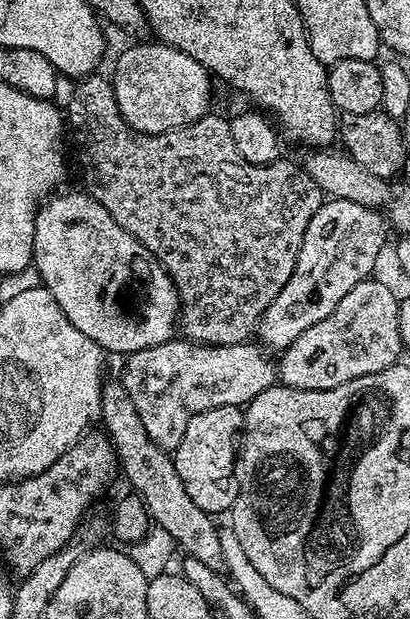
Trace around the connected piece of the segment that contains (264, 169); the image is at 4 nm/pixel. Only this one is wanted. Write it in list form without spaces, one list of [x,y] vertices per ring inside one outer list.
[[[102,73],[87,75],[85,79],[77,80],[73,87],[74,92],[71,93],[66,107],[64,106],[64,119],[69,130],[70,127],[74,130],[74,143],[78,146],[78,163],[82,166],[81,186],[86,194],[100,201],[104,209],[108,209],[112,221],[116,221],[120,229],[128,229],[128,233],[132,233],[132,237],[136,237],[140,245],[147,247],[162,262],[162,268],[170,274],[170,280],[174,282],[174,288],[178,291],[181,334],[195,343],[204,343],[207,347],[227,347],[233,343],[247,342],[253,336],[250,334],[255,334],[258,322],[262,320],[268,305],[276,301],[276,293],[280,293],[280,289],[288,285],[288,277],[292,277],[296,269],[300,245],[304,241],[304,229],[308,229],[308,221],[312,221],[316,209],[320,209],[324,202],[322,190],[316,185],[316,181],[312,181],[310,174],[297,162],[289,163],[286,157],[279,157],[268,165],[252,165],[244,161],[244,157],[240,157],[239,151],[236,150],[236,144],[232,142],[229,118],[221,119],[220,116],[214,115],[215,113],[207,113],[204,118],[186,127],[149,135],[133,131],[126,124],[116,105],[113,82],[107,76],[105,79]]]

